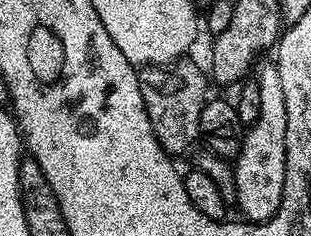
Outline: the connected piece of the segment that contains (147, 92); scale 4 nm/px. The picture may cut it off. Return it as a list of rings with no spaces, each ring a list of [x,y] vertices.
[[[180,61],[166,67],[148,67],[139,71],[141,97],[145,101],[145,109],[149,113],[149,121],[153,125],[153,133],[168,155],[179,157],[200,138],[199,122],[201,109],[207,103],[208,76],[195,63]]]

